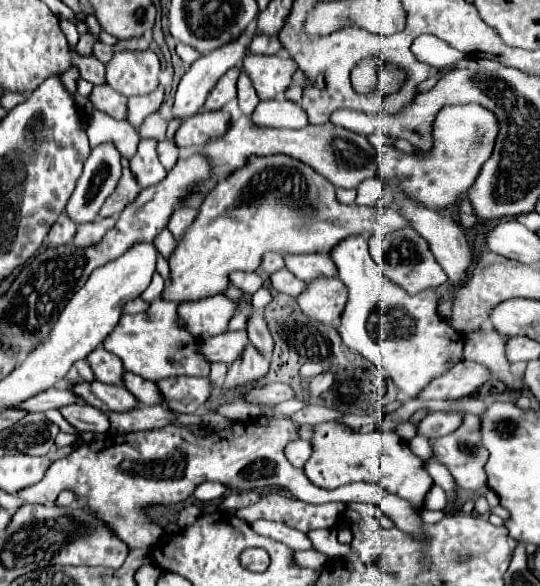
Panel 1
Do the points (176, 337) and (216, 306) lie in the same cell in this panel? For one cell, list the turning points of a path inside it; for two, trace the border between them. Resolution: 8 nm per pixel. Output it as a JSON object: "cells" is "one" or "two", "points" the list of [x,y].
{"cells":"two","points":[[178,304],[177,311],[178,322],[180,322],[180,326],[183,329],[186,329],[190,334],[193,334],[194,338],[200,340]]}

